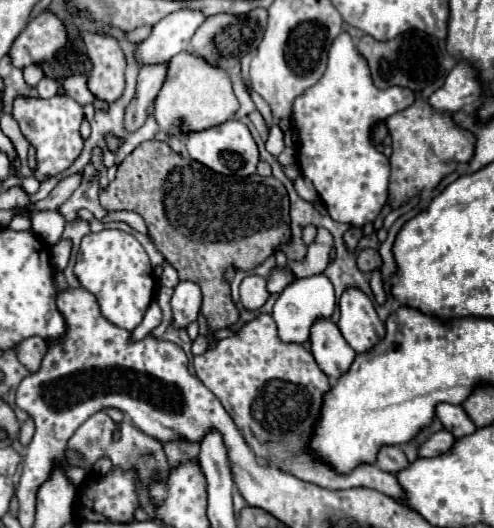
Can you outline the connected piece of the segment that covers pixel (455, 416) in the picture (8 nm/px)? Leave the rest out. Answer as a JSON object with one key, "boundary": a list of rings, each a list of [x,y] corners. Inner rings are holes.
{"boundary":[[[439,404],[437,406],[437,418],[443,422],[445,430],[449,430],[455,438],[473,434],[477,430],[477,426],[471,422],[471,418],[467,418],[467,412],[461,406]]]}

